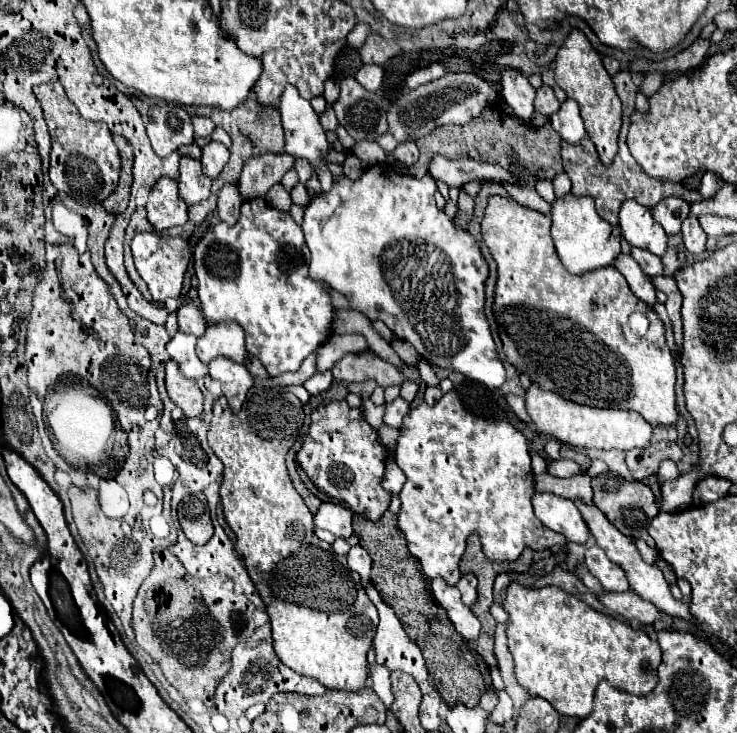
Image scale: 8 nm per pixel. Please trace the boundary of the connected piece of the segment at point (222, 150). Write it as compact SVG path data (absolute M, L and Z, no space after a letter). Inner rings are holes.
M210 141L208 145L202 147L202 159L200 161L202 161L202 171L208 177L216 179L218 173L222 171L222 167L228 161L228 149L226 149L226 145L222 145L218 141Z

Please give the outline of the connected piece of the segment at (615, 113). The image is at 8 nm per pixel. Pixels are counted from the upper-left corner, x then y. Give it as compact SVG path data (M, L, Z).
M578 29L570 31L564 45L560 47L556 59L554 59L554 73L556 73L556 85L566 91L570 99L576 99L580 103L580 113L586 125L588 137L594 141L598 155L604 163L612 163L614 155L618 153L618 131L620 131L620 115L622 105L616 93L616 87L612 83L612 77L602 65L600 53L590 45L586 35Z

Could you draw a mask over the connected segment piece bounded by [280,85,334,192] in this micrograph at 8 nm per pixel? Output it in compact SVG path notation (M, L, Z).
M286 85L282 97L280 97L280 115L282 115L282 127L284 127L285 146L284 151L294 157L302 157L306 161L310 161L312 167L318 169L320 175L320 183L322 183L322 191L330 191L334 179L332 173L324 167L320 167L320 157L322 153L328 149L328 141L326 141L326 133L318 121L316 111L312 109L310 101L302 99L300 93L296 91L294 85Z

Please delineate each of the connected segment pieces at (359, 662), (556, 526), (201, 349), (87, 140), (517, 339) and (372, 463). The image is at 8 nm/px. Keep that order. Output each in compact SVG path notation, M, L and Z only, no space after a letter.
M264 385L262 389L254 389L252 405L242 407L238 415L230 413L226 397L222 395L214 401L208 445L224 463L224 479L220 485L224 517L230 529L236 533L236 547L240 549L248 575L252 577L270 615L276 655L286 667L304 677L320 681L326 689L360 691L366 687L368 679L366 653L372 647L372 639L376 635L378 613L376 607L368 601L368 595L360 583L360 575L350 571L346 557L336 555L328 543L316 537L312 513L294 489L288 475L286 453L296 441L302 421L304 409L300 399L284 389Z
M536 493L532 505L536 517L552 531L564 535L570 543L588 543L592 539L580 509L570 499Z
M238 323L208 325L206 333L198 339L196 353L202 363L210 363L220 355L242 363L246 355L242 327L238 327Z
M58 81L36 85L32 91L42 105L44 119L48 123L52 137L50 151L52 185L82 205L102 203L116 189L120 177L120 153L112 141L112 133L104 123L82 119Z
M488 197L482 239L498 265L494 317L508 363L518 373L526 373L538 387L558 393L568 401L588 407L636 411L652 425L676 425L676 367L666 345L662 319L630 291L628 281L612 265L580 275L568 273L556 255L552 239L548 239L550 225L550 217L510 197Z
M346 401L316 407L304 445L298 451L298 461L324 493L344 501L366 519L378 521L390 507L390 491L382 487L386 447L378 441L378 431L366 423L362 409L352 409Z

